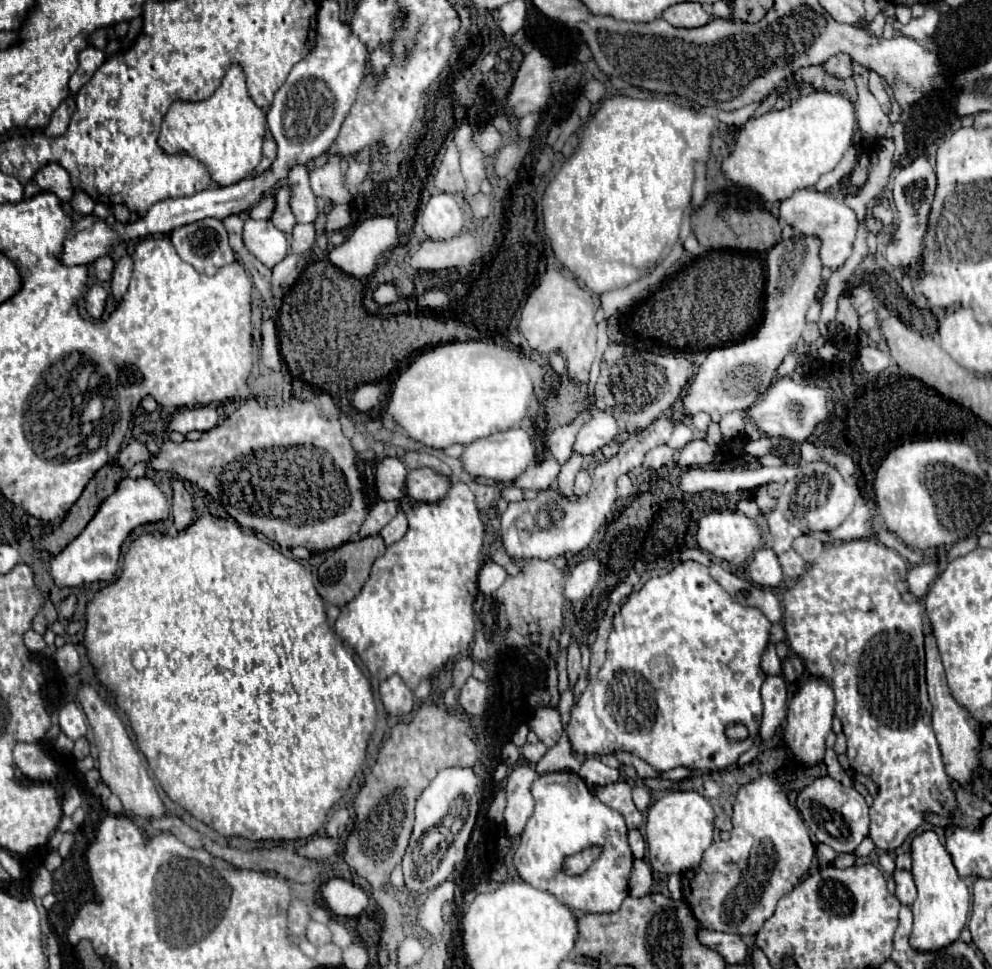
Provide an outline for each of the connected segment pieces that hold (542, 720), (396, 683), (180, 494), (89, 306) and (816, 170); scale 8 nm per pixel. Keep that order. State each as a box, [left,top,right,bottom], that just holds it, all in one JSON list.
[[531,707,563,747],[379,675,415,715],[171,479,195,531],[85,285,107,319],[723,91,857,201]]

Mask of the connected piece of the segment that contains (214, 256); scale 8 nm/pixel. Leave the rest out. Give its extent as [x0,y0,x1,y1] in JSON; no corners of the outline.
[169,219,235,275]

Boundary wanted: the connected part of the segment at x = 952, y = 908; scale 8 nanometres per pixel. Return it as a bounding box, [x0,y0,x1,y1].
[911,831,971,949]

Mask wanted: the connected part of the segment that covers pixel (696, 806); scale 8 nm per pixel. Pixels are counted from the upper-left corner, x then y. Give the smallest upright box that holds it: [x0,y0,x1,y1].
[647,791,713,873]

